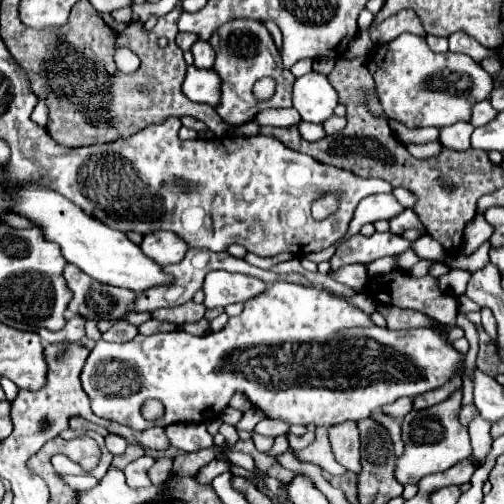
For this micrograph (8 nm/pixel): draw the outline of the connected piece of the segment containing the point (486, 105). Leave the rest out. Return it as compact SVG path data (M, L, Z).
M483 100L483 102L477 102L477 106L473 106L471 124L473 124L473 126L485 126L485 124L489 124L495 116L497 116L497 110L493 110L493 106L491 106L489 100Z

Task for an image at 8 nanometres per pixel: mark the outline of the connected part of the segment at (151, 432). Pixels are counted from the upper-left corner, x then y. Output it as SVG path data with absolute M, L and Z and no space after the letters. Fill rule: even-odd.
M123 428L121 436L141 444L143 448L151 448L151 450L167 450L171 446L171 442L165 434L165 428L149 428L149 430L143 430L143 432Z

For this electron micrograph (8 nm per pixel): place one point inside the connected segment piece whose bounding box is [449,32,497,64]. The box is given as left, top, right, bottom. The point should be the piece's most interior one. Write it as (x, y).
(459, 42)

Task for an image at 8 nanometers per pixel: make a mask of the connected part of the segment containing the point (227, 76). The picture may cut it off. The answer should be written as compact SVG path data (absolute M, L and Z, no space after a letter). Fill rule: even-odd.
M237 20L231 24L225 24L223 30L217 30L209 44L215 48L217 52L217 60L215 60L215 72L221 76L223 84L221 84L221 102L217 106L217 114L229 122L231 126L241 126L249 120L253 120L253 116L265 108L289 108L291 106L291 96L293 96L293 82L295 76L283 66L281 62L281 54L277 50L277 46L273 44L273 38L269 36L267 28L263 22L257 20ZM261 78L273 78L277 82L275 94L269 100L257 100L253 94L253 86L257 80Z

